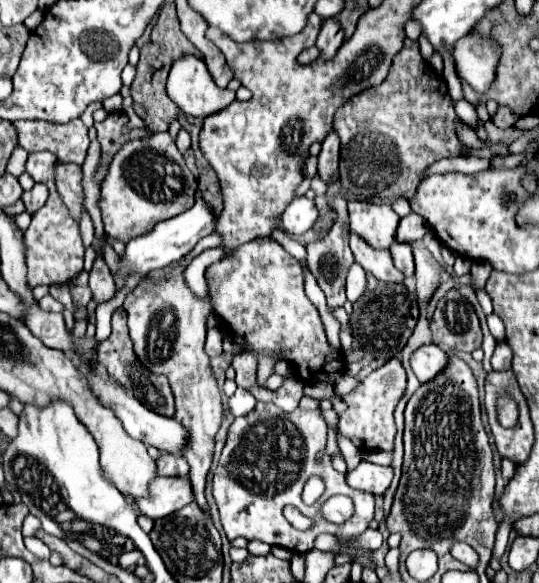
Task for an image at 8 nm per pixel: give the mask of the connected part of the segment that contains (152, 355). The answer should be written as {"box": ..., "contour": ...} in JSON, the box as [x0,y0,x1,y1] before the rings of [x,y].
{"box":[124,267,224,511],"contour":[[[176,267],[174,273],[162,279],[158,285],[152,281],[142,281],[136,289],[126,295],[124,309],[128,313],[130,339],[134,343],[134,353],[146,369],[156,375],[166,375],[176,397],[176,415],[190,433],[190,443],[184,449],[184,457],[190,463],[190,481],[194,487],[196,503],[206,511],[206,473],[212,465],[214,455],[214,435],[222,425],[224,409],[222,397],[212,373],[210,357],[204,353],[206,341],[206,319],[212,313],[212,301],[200,301],[184,283],[184,267]]]}

